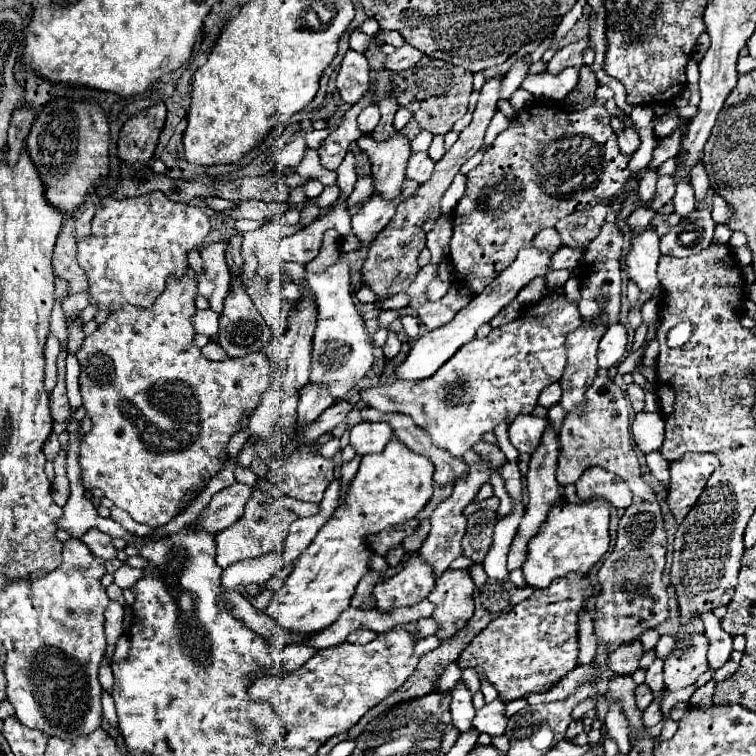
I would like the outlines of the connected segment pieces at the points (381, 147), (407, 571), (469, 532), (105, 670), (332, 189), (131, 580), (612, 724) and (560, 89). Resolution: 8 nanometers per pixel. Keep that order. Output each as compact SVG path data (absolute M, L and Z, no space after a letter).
M394 132L388 142L376 142L370 136L358 138L358 148L368 154L372 162L374 190L382 198L398 198L406 178L406 162L410 158L410 140L402 132Z
M414 554L400 574L376 584L374 588L374 596L378 600L376 608L394 610L418 604L430 594L432 588L434 588L434 574L428 562L424 562L420 554Z
M480 508L466 520L468 526L462 540L462 556L470 558L472 564L484 564L484 558L492 548L492 534L494 534L494 524L498 520L498 512Z
M102 660L102 666L100 666L100 684L102 684L102 690L104 690L104 692L112 692L114 678L112 678L110 664L108 664L106 660Z
M326 186L326 188L324 188L324 192L322 192L314 202L316 202L320 208L328 208L332 202L336 202L338 194L340 194L338 186Z
M122 564L122 566L114 572L114 584L118 584L120 588L132 588L142 576L144 576L144 570L130 568L130 566Z
M612 706L606 714L606 720L604 720L604 726L606 726L606 732L608 736L612 736L618 744L618 750L620 752L630 752L630 738L626 734L626 714L622 714L622 708L620 706Z
M566 68L564 72L552 76L550 72L540 72L536 76L526 76L522 90L532 92L534 96L548 96L552 100L562 100L578 84L578 68Z

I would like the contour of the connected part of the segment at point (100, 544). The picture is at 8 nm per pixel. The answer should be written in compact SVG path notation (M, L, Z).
M92 528L92 530L88 530L86 534L82 534L80 536L80 540L98 556L98 558L104 558L104 560L112 560L112 558L116 558L118 556L118 550L114 548L114 544L112 544L112 538L108 536L108 534L104 534L104 532L100 532L100 530L96 530L96 528Z

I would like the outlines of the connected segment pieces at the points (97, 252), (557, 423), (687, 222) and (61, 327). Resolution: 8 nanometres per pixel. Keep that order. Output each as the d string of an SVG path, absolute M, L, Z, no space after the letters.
M162 192L136 198L102 198L92 220L92 236L78 244L78 262L90 278L90 302L110 312L124 304L148 308L164 290L166 278L186 272L186 254L202 246L210 220L202 208L172 202Z
M556 404L556 406L552 406L552 408L548 410L548 418L550 418L550 422L554 424L554 430L558 430L558 428L562 426L564 416L566 416L566 410L564 410L560 404Z
M696 208L680 224L672 226L670 232L660 240L660 252L674 258L692 256L710 246L714 228L716 222L712 220L710 210Z
M58 300L54 303L50 318L50 330L51 333L59 340L60 345L64 346L66 344L68 334L62 310L62 301L63 300Z

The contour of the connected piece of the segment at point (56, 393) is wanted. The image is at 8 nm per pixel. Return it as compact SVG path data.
M60 352L60 356L58 356L58 386L50 394L50 410L52 410L52 418L56 422L62 422L70 416L70 404L66 398L66 378L64 378L66 362L64 360L66 360L66 354Z

